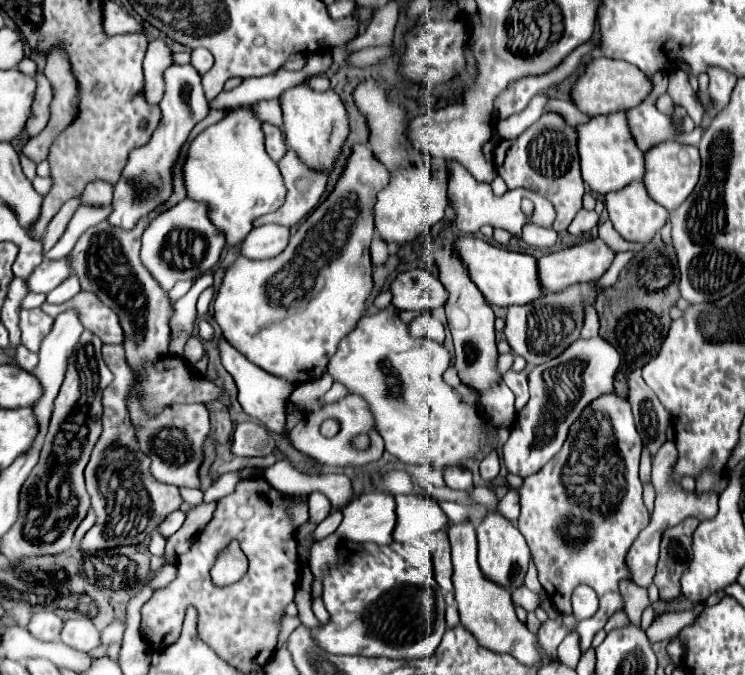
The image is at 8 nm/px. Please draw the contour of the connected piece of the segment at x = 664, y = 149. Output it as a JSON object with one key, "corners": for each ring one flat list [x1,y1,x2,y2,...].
{"corners":[[664,141,660,145,654,145,652,149,648,149,644,153,644,187,648,191,648,195,660,203,664,209,674,211,676,207,682,205,682,201,692,193,692,189,696,187,698,181,698,171,700,171,700,155,698,155,698,147,692,145,680,145,676,141]]}

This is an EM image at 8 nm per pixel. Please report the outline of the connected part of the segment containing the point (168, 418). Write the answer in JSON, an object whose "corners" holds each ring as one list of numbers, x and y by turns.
{"corners":[[130,397,128,409,132,421,138,429,140,449,152,459,152,475,162,483,172,483,176,487,200,489,200,465,204,461,204,443,210,433,208,409,204,405,172,405,156,417,148,417,138,399]]}

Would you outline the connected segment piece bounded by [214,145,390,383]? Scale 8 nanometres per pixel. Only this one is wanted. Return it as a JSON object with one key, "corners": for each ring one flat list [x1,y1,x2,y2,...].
{"corners":[[354,145,348,165,336,183,336,189,328,199,318,205,308,219,292,233,288,247,264,261,254,261,248,257,238,257,224,273,222,285,214,299,214,317,224,331,224,291,236,291,236,307,250,307,250,311,236,311,234,315,234,347,252,363,268,373,286,377,292,383,304,383,322,377,330,357,344,335,348,335,364,313,366,297,372,289,372,267,364,259,370,241,374,237,374,201,376,193,388,185,388,169,372,155,366,145]]}

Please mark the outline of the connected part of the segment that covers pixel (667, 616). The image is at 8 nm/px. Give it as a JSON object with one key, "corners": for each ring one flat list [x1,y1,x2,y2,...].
{"corners":[[694,605,692,609,686,609,686,611,678,611,678,613,664,613,660,615,648,629,646,629,646,635,652,643,656,641,664,641,664,639,672,639,674,635,678,635,684,627,692,625,698,615,702,613,704,605]]}

